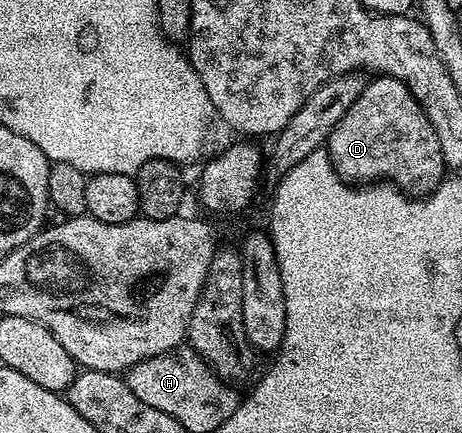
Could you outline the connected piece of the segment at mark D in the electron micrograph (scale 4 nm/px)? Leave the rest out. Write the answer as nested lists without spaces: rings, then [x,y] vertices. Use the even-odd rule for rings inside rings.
[[[380,74],[367,81],[362,94],[358,95],[358,100],[342,115],[342,120],[334,126],[333,132],[328,136],[326,151],[332,159],[332,165],[336,167],[336,173],[343,180],[387,182],[395,184],[401,192],[409,196],[428,195],[446,176],[442,150],[438,146],[438,134],[434,134],[430,118],[426,118],[412,91],[393,76]]]

